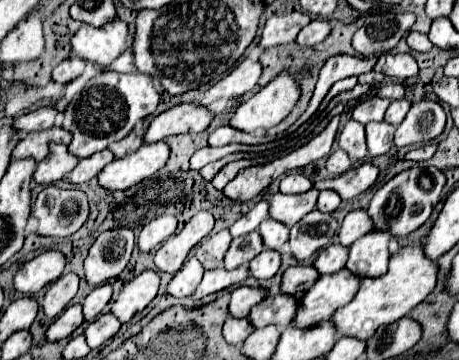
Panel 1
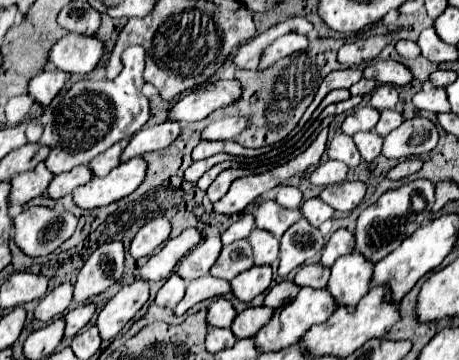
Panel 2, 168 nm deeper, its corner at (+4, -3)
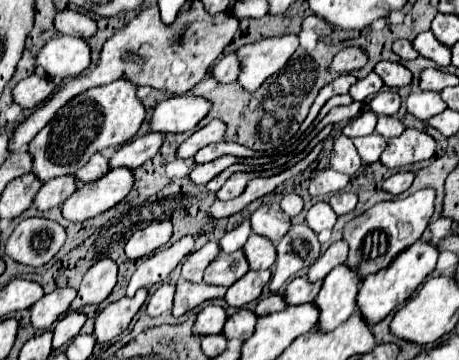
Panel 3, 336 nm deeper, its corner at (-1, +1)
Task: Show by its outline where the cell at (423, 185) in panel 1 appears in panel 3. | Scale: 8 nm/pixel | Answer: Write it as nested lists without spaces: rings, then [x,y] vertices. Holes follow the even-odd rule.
[[[424,188],[416,194],[404,198],[404,200],[390,200],[380,202],[366,210],[364,214],[356,216],[344,226],[342,238],[348,242],[348,268],[354,268],[358,272],[358,278],[364,280],[370,274],[376,274],[390,266],[390,262],[404,252],[404,248],[412,246],[416,240],[420,240],[422,232],[428,226],[428,220],[434,212],[434,190]]]

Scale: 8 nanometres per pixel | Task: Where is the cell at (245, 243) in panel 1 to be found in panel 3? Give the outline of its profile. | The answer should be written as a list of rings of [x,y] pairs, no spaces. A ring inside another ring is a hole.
[[[238,250],[234,254],[220,252],[214,262],[204,272],[204,282],[212,286],[226,286],[230,288],[236,280],[240,280],[248,272],[248,262],[244,258],[244,252]]]

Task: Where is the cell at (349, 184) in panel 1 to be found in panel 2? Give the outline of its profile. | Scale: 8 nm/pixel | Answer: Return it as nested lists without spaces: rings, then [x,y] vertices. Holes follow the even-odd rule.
[[[353,180],[353,182],[341,182],[341,184],[333,184],[329,188],[323,188],[319,198],[323,202],[327,202],[329,206],[333,206],[333,210],[339,212],[351,212],[365,196],[365,182]]]

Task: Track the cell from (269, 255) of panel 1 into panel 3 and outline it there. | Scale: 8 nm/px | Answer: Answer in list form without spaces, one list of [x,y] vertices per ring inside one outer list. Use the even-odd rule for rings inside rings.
[[[250,270],[246,276],[242,276],[238,282],[234,282],[224,300],[228,302],[228,306],[234,308],[244,308],[248,302],[256,300],[262,294],[262,288],[266,286],[266,282],[270,280],[270,270]]]

